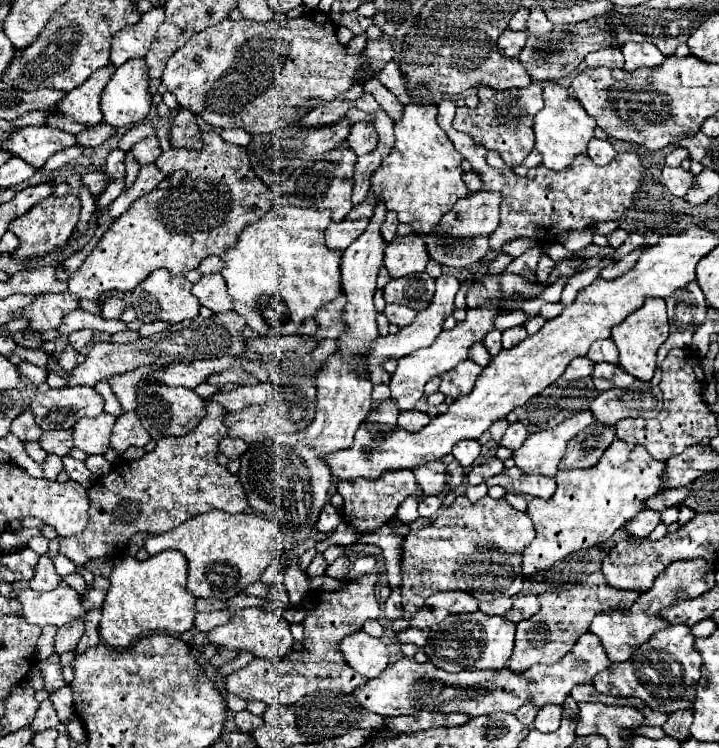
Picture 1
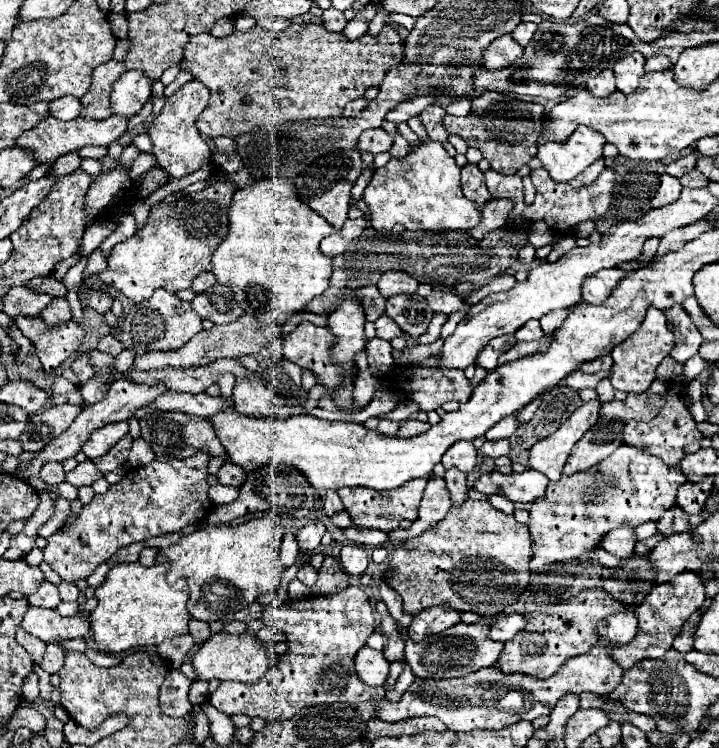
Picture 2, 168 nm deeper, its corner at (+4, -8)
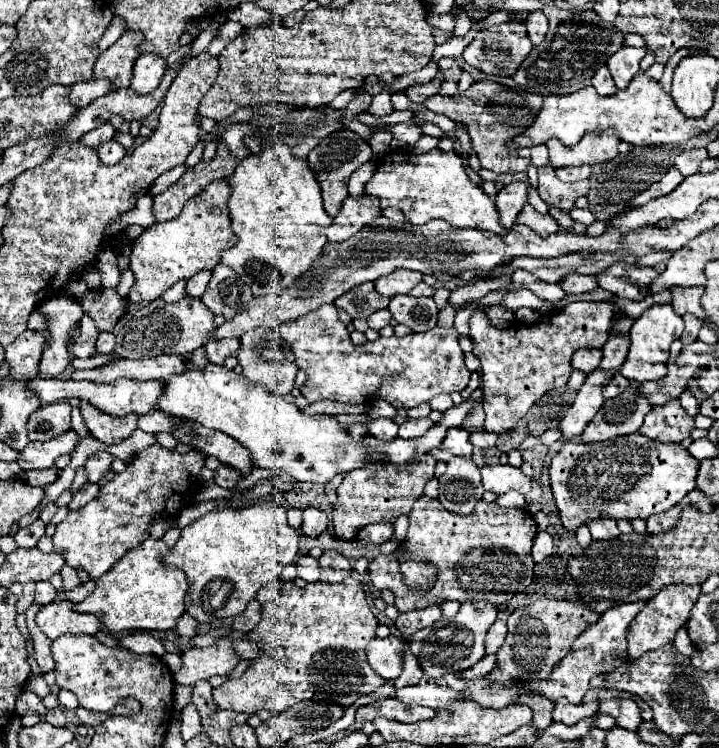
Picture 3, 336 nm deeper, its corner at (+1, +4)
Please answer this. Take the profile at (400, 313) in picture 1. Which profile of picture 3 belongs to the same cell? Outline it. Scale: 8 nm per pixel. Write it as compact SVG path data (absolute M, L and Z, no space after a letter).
M379 310L379 312L373 312L369 318L367 318L367 324L371 330L381 330L383 326L387 326L391 320L391 312L389 310Z

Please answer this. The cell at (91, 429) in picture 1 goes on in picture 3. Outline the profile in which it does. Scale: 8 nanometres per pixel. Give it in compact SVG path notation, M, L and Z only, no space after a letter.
M84 400L80 401L79 408L81 408L83 420L85 420L91 436L105 444L119 444L125 438L129 438L133 430L137 430L139 416L135 416L135 414L127 414L123 418L109 416L109 414L103 414L101 410L93 408Z

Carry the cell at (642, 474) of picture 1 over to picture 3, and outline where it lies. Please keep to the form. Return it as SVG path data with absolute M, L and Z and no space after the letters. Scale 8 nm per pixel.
M635 432L619 440L579 446L565 442L555 454L549 476L561 522L567 530L575 530L591 518L641 518L661 514L681 502L685 494L695 490L699 460L695 460L681 444L663 444Z

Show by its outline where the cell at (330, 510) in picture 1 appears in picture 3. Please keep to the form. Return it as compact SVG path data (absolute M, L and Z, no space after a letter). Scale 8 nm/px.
M305 508L303 510L303 526L301 526L301 530L303 530L305 536L317 538L327 528L329 528L329 520L327 520L327 514L323 510L317 510L317 508Z

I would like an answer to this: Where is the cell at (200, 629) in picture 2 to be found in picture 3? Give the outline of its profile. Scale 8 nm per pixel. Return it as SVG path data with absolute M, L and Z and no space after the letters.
M183 614L177 620L177 628L173 632L177 632L177 636L185 636L185 638L193 638L195 636L195 628L197 628L197 620L191 618L189 614Z

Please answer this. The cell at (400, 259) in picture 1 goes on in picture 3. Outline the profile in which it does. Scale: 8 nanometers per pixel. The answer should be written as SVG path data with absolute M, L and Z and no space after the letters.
M401 268L401 270L391 272L389 276L383 276L383 278L375 280L375 290L377 290L381 296L393 298L393 296L397 296L397 294L409 292L409 290L415 288L421 280L423 280L423 274L421 274L421 272L403 270L403 268Z

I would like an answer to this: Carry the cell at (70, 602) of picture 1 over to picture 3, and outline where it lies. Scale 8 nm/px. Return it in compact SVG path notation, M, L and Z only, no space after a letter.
M69 600L43 606L35 622L49 640L57 640L63 634L97 634L101 630L101 620L95 614L75 612Z

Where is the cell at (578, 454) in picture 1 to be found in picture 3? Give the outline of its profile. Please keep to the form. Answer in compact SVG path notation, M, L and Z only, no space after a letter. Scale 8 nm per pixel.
M629 386L623 394L605 400L603 408L595 414L595 420L587 424L581 434L583 442L601 442L617 436L633 434L641 428L645 414L653 404L643 398L635 386Z

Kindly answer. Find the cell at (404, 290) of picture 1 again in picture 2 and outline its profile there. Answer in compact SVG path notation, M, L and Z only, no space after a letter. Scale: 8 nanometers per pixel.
M390 296L386 300L386 314L396 320L396 324L410 336L420 336L426 332L430 318L434 316L432 308L428 308L426 298L414 296Z

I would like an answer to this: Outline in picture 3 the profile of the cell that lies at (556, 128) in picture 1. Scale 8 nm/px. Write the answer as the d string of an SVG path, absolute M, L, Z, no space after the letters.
M607 130L601 136L593 136L587 134L579 144L575 146L565 146L559 140L549 140L547 148L549 148L549 158L551 158L551 166L553 168L561 168L561 166L583 166L583 164L599 164L599 162L611 162L613 158L617 158L619 150L619 132L615 134L615 130Z

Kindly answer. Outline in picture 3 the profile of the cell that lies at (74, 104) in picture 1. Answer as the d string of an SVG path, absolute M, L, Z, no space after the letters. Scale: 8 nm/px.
M127 30L113 48L99 54L95 64L95 78L105 78L115 82L115 88L129 86L133 76L133 64L139 56L139 44L143 44L143 34L135 30Z

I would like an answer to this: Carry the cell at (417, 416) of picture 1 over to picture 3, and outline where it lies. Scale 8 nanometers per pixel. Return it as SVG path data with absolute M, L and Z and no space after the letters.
M407 418L399 426L399 436L401 438L419 438L431 428L431 418Z

